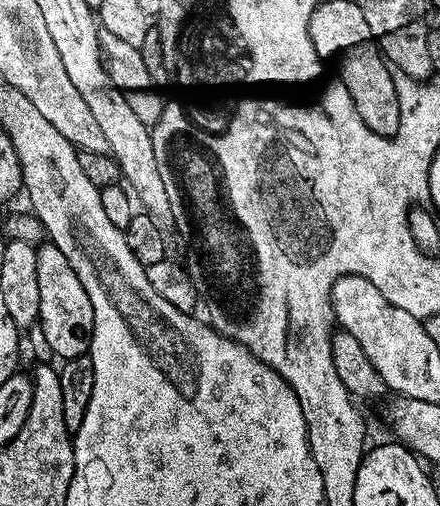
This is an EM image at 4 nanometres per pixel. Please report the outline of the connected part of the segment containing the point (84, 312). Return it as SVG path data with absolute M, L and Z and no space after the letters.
M52 242L42 243L37 248L35 271L39 274L39 327L54 357L66 361L86 355L93 337L93 311L91 298L87 298L87 290L83 290L83 282L79 282L79 274L71 270L71 262L67 262L63 250Z

